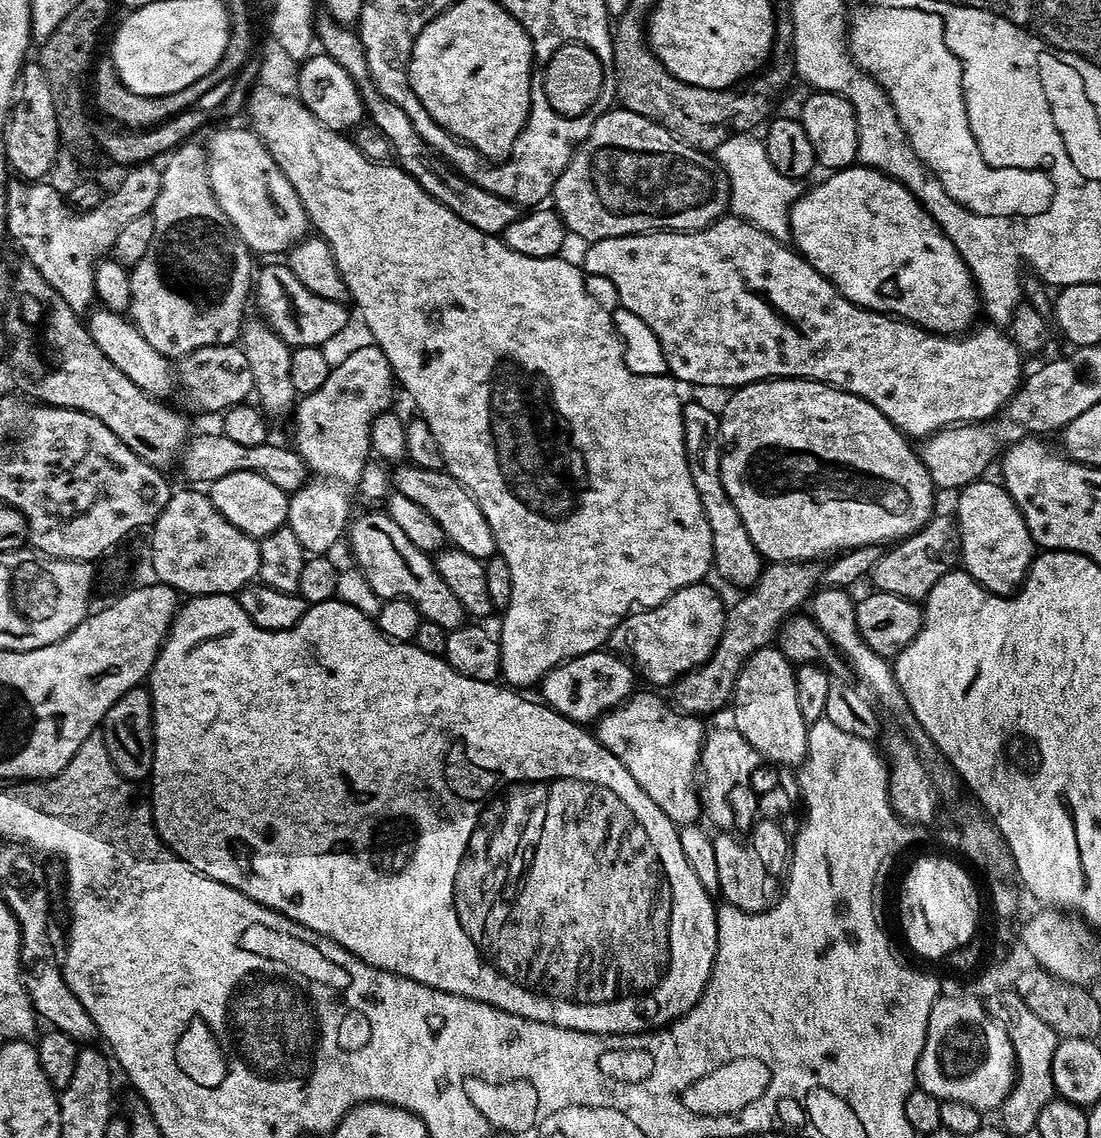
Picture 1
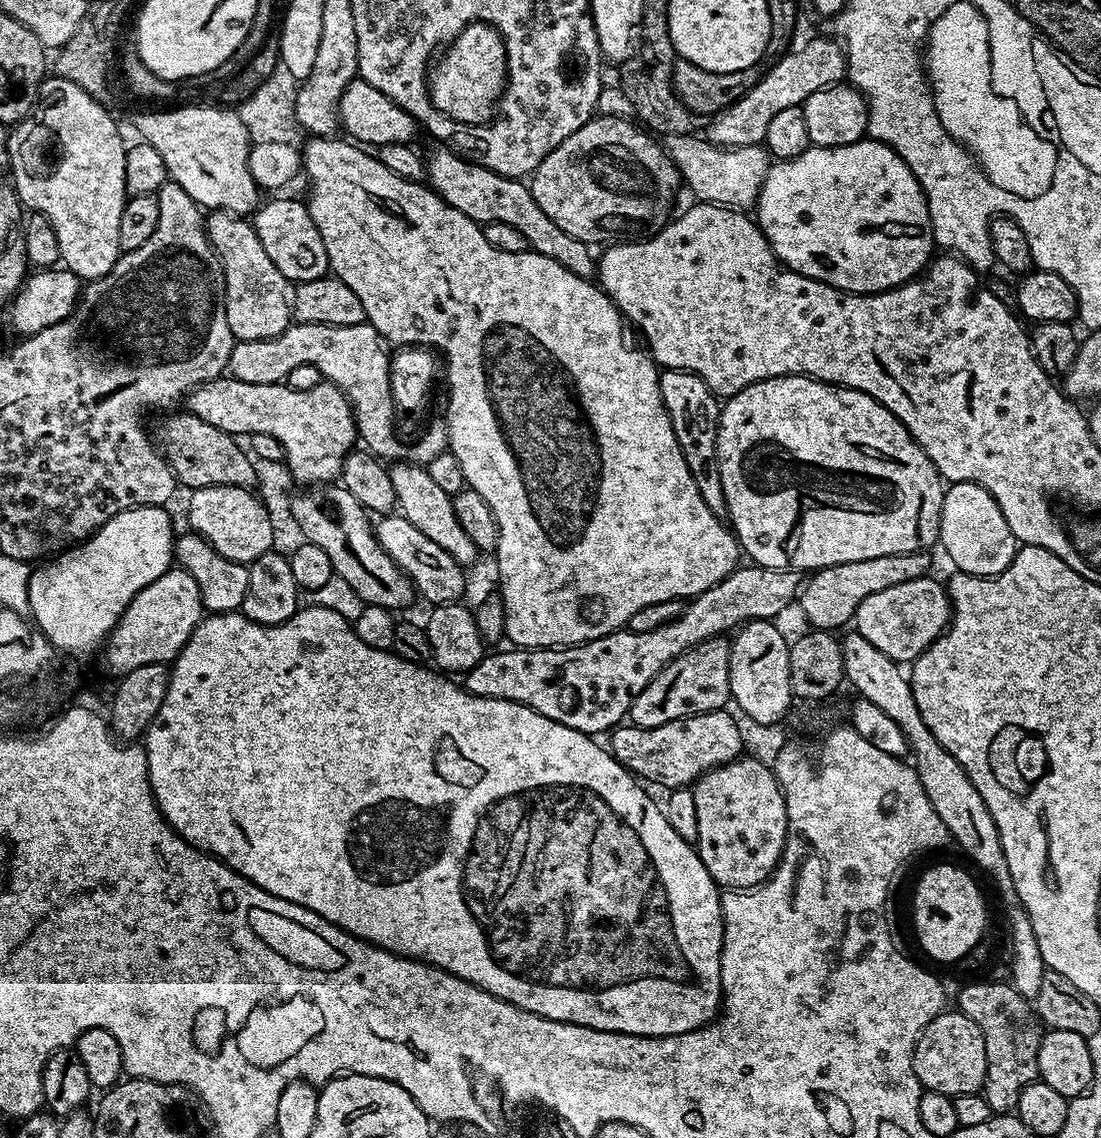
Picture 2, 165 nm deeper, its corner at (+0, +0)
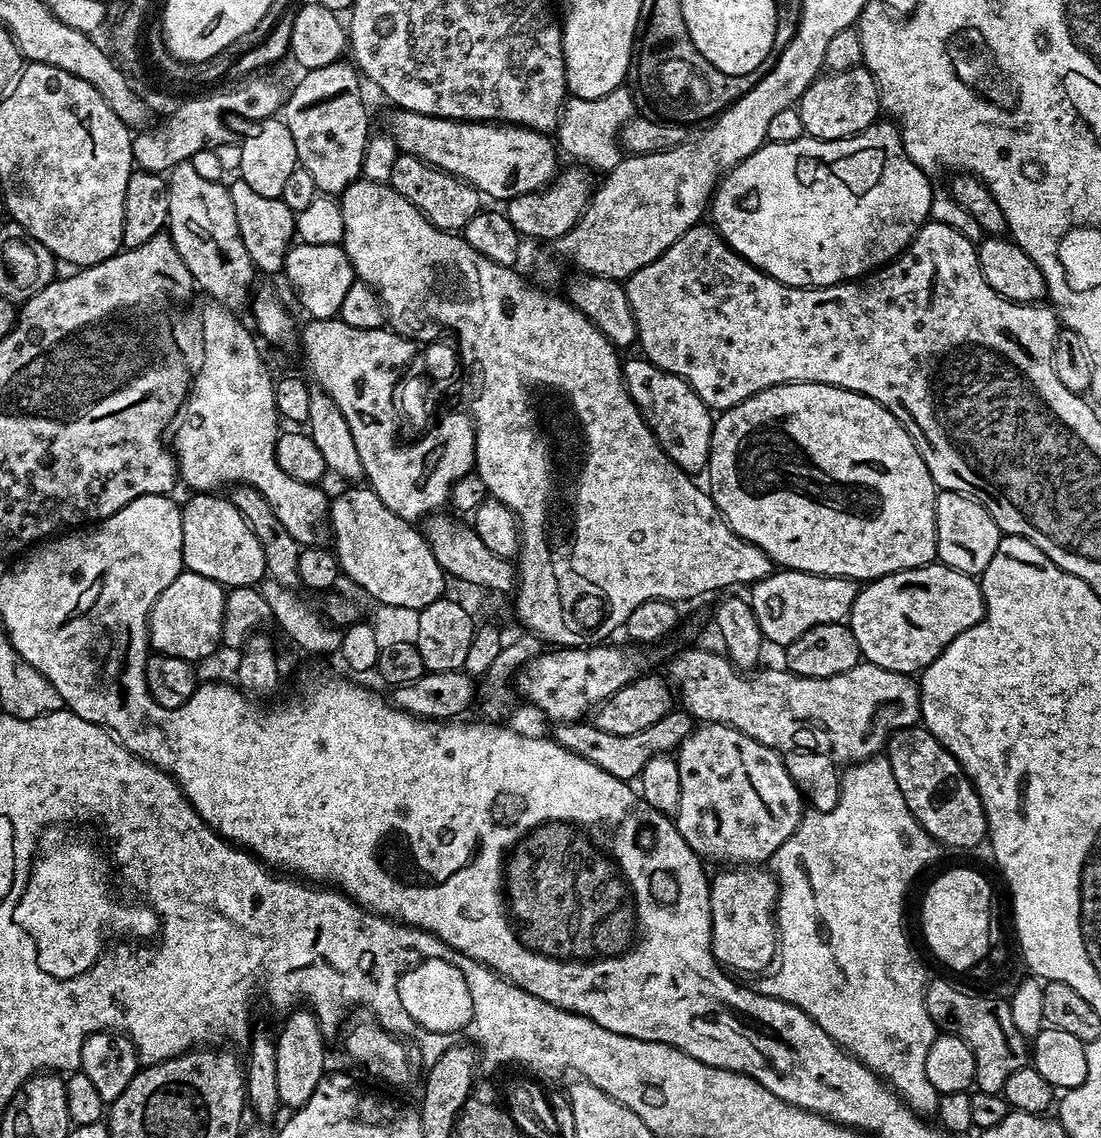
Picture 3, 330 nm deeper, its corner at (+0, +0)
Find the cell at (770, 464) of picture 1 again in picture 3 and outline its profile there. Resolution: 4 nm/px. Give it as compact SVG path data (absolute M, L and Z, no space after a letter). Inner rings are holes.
M776 384L773 388L762 390L738 402L738 406L723 409L715 417L707 476L707 491L734 534L758 546L772 559L773 565L781 569L819 576L845 576L857 582L871 582L907 568L921 568L923 564L933 563L937 559L936 483L932 480L930 470L926 470L926 462L922 462L922 454L918 454L910 434L900 425L898 418L894 418L888 408L874 402L874 398L866 398L857 392L829 384Z

